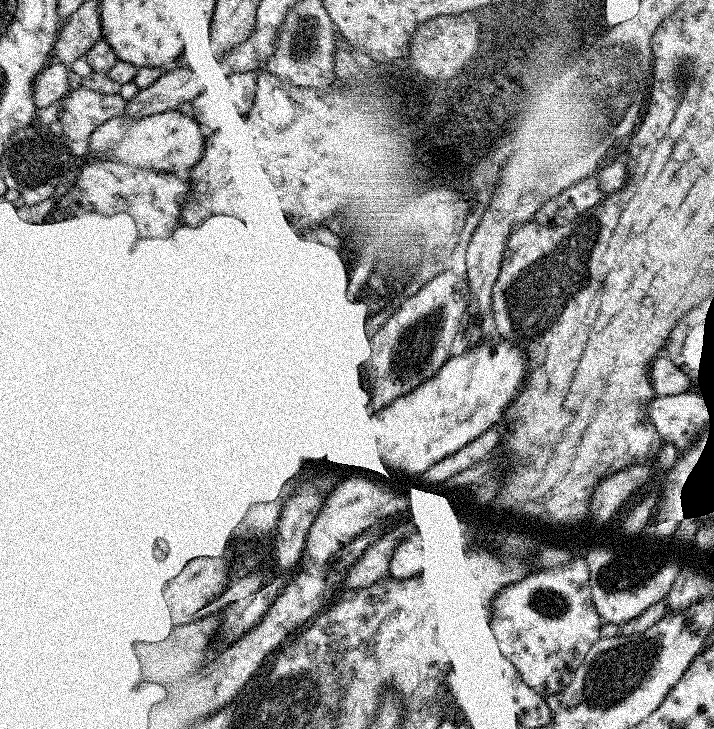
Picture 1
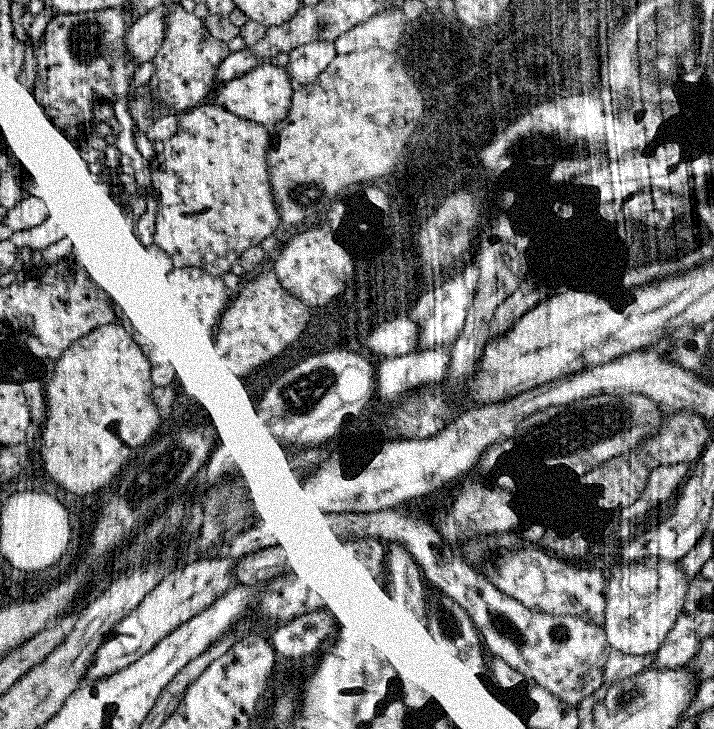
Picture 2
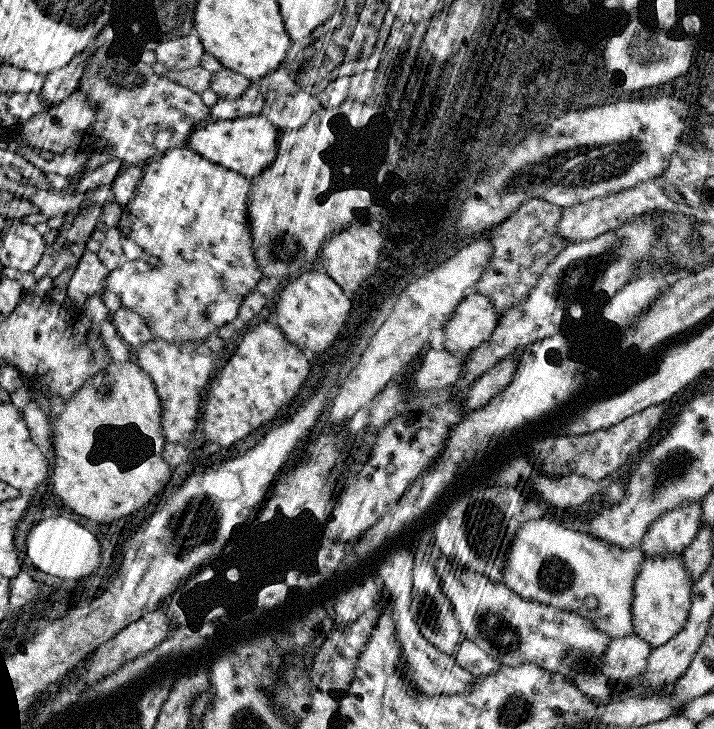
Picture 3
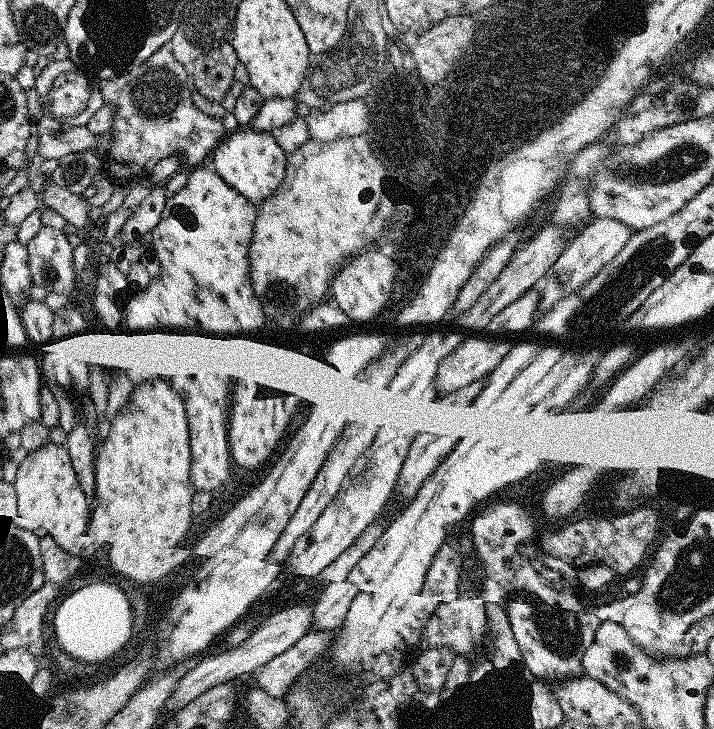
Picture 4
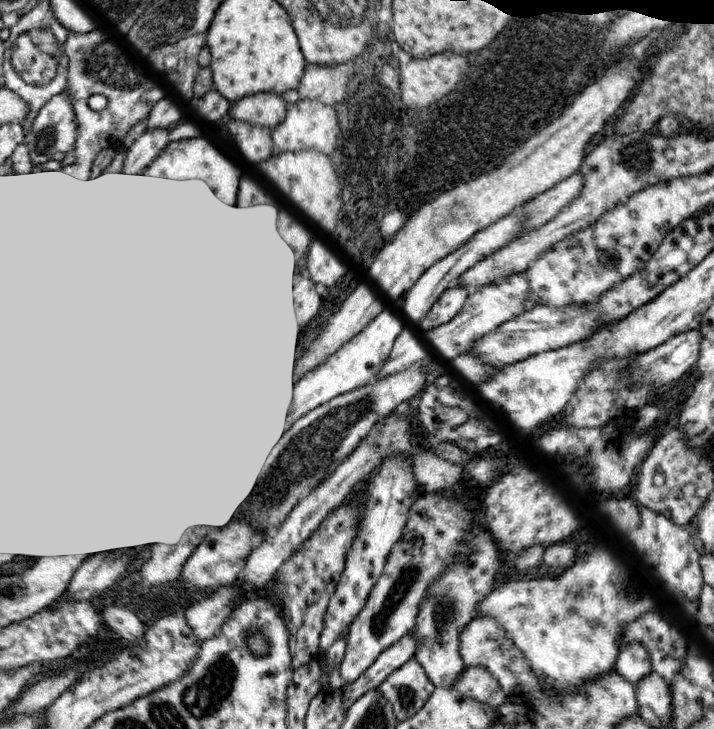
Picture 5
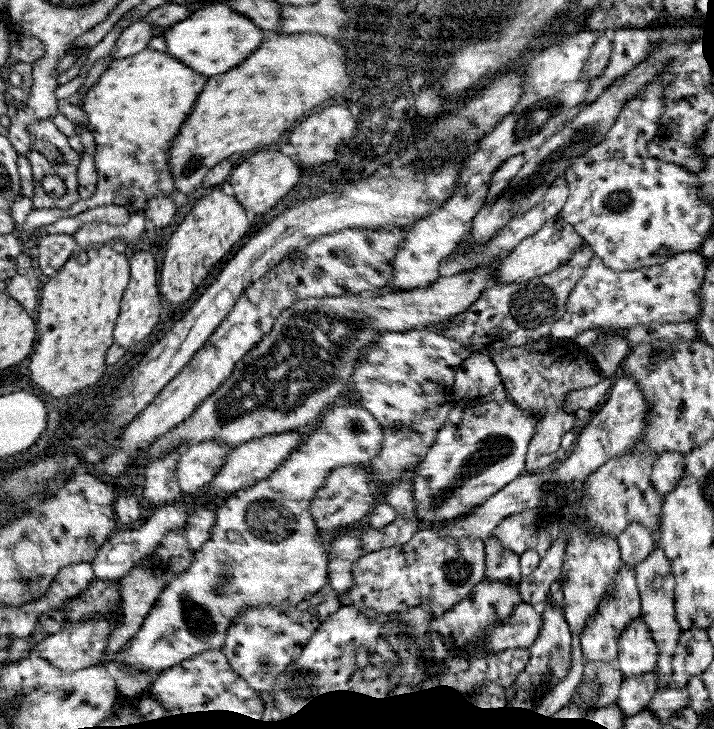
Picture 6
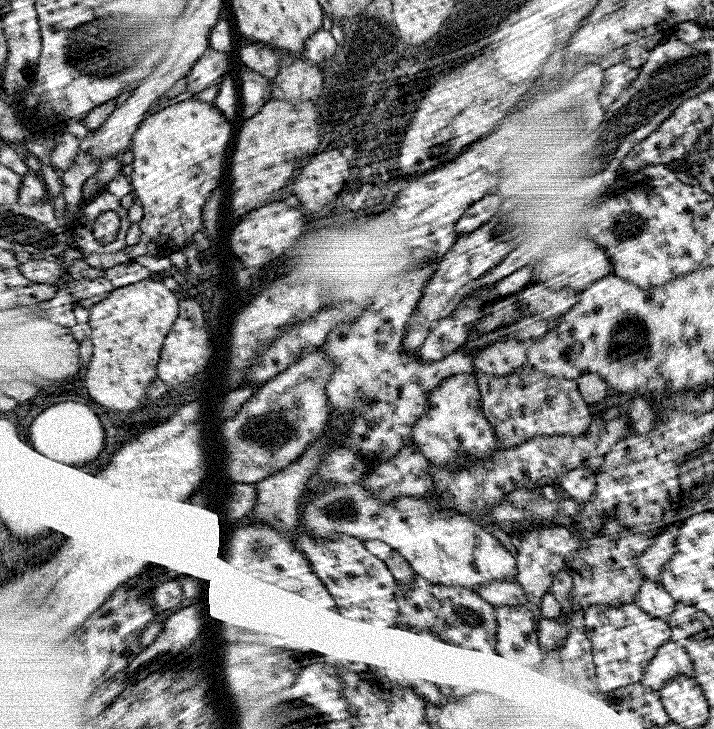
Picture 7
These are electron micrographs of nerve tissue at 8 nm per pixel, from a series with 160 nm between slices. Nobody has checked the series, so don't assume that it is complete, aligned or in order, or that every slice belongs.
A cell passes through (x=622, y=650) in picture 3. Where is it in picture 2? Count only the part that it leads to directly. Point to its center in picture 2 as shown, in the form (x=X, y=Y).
(x=618, y=666)

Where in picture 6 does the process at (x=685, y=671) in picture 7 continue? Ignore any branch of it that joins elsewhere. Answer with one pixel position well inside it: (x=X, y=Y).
(x=600, y=637)

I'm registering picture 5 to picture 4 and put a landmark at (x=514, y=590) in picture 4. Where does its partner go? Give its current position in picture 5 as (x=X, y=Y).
(x=441, y=570)

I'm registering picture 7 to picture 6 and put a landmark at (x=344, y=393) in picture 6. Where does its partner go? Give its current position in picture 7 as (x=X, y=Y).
(x=329, y=436)

